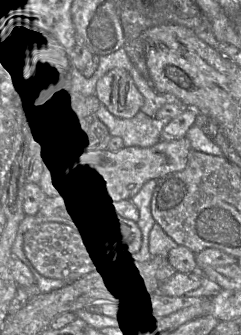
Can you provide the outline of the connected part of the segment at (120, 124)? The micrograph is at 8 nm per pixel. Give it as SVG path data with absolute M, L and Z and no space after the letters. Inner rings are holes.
M98 100L91 113L98 118L107 135L118 136L124 147L151 147L161 140L164 126L172 118L156 119L139 112L132 118L118 118L111 114Z

